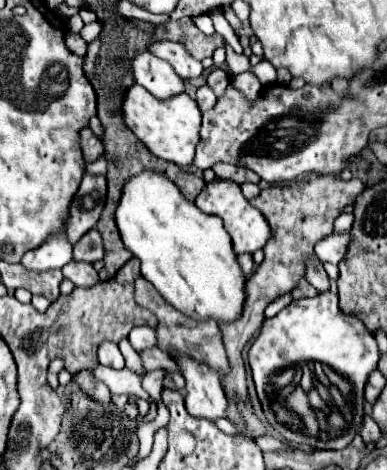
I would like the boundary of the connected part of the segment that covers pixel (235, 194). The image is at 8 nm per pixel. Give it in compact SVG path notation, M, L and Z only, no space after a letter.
M214 180L214 182L208 182L202 192L196 196L196 206L206 212L206 214L214 214L214 216L220 216L224 220L224 228L226 232L230 234L232 238L232 246L234 246L234 252L236 254L252 254L256 250L260 250L268 238L270 238L270 226L266 222L266 218L262 216L260 210L256 210L242 194L240 186L236 182L230 182L230 180Z

